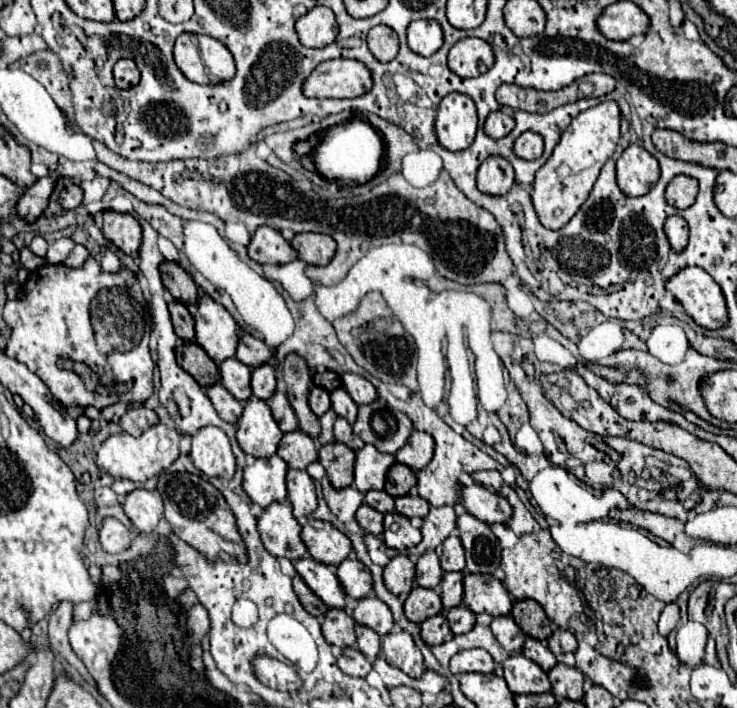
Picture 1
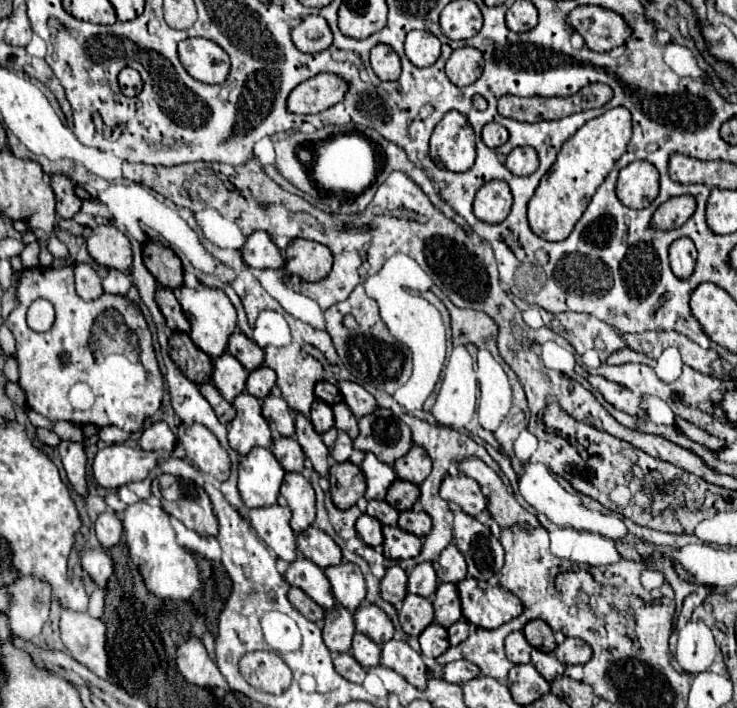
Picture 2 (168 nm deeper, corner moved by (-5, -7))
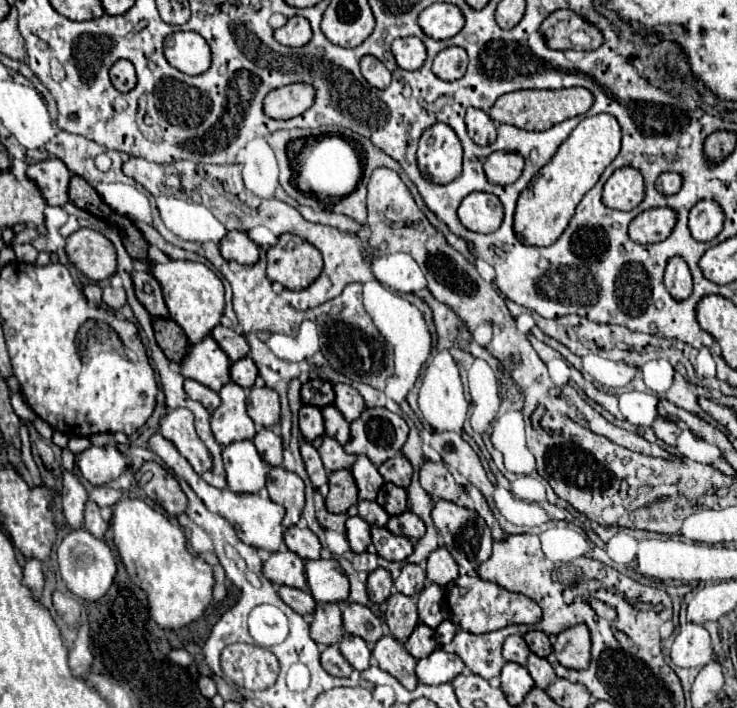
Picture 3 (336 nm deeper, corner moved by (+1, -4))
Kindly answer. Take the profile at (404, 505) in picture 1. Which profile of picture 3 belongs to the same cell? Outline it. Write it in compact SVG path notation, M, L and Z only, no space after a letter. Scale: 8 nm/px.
M404 511L400 515L392 515L388 525L386 525L394 535L404 535L404 537L410 537L410 539L420 539L426 531L426 525L424 521L414 515L412 511Z

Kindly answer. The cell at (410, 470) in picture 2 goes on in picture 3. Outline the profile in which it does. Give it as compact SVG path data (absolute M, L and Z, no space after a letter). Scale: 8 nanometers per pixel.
M402 453L384 461L378 467L378 471L384 477L384 481L390 481L390 483L394 483L398 487L404 487L404 489L410 485L410 479L412 479L412 473L414 473L412 463Z

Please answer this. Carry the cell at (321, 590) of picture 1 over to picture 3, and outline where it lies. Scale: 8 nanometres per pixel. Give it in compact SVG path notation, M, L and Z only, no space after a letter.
M280 549L272 553L272 557L264 563L264 575L278 585L296 587L302 591L308 591L306 571L304 571L304 559L298 557L290 549Z

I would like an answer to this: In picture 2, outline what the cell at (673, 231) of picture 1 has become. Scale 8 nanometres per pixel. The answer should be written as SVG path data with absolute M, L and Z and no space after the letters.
M680 238L670 246L670 266L672 272L676 274L676 278L686 280L692 276L694 272L694 264L696 264L696 248L692 244L692 240L688 238Z

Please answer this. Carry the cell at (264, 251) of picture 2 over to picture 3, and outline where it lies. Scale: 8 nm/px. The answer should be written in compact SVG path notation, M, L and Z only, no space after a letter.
M228 231L220 241L220 253L226 261L236 261L240 265L254 265L260 259L260 247L244 231Z

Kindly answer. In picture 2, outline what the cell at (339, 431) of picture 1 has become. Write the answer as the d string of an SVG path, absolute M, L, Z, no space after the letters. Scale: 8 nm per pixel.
M340 432L336 438L336 444L332 448L332 458L334 458L334 462L352 462L358 466L364 460L364 452L356 450L352 446L352 440L344 432Z

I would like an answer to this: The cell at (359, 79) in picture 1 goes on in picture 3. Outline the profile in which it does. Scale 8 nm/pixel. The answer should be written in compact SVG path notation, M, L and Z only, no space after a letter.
M290 83L274 89L264 99L264 111L274 119L290 119L302 115L314 105L316 89L310 83Z

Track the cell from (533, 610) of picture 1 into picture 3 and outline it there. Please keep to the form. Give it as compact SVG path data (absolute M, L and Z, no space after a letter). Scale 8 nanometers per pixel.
M528 631L524 635L524 641L528 643L530 651L536 653L538 657L548 657L552 653L552 645L548 641L548 635L542 631Z

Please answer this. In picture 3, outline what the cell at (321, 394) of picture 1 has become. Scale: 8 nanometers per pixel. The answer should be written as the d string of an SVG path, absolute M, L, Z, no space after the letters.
M302 405L300 409L300 431L306 441L314 441L324 435L324 417L322 411L314 405Z

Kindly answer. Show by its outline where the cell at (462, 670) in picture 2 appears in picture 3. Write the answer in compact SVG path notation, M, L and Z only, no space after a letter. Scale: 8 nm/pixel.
M436 649L428 657L420 659L416 665L416 675L420 683L426 685L442 685L450 683L454 677L458 677L464 671L464 661L458 655L446 653L442 649Z

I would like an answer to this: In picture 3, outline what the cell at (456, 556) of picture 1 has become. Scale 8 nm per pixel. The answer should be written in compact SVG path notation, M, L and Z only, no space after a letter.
M438 547L436 551L432 551L430 557L428 557L426 579L430 583L438 583L438 585L446 587L456 577L458 577L458 563L448 553L448 549L446 547Z

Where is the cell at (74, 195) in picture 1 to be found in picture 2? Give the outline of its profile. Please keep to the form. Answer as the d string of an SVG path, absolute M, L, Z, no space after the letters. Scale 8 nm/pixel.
M56 174L50 176L50 186L56 194L56 214L60 218L72 218L82 206L82 200L74 192L72 180L68 180L68 176Z

